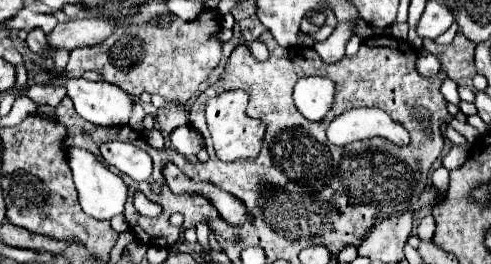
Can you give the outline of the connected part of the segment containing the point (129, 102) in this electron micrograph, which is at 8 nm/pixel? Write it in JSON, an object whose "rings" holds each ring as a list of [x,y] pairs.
{"rings":[[[45,68],[41,70],[31,70],[31,78],[37,82],[37,84],[65,84],[67,88],[67,96],[73,100],[75,104],[75,110],[81,118],[85,118],[87,122],[93,122],[97,126],[119,126],[119,124],[127,124],[129,118],[131,118],[131,110],[133,110],[133,98],[123,90],[119,88],[117,84],[111,84],[111,82],[105,82],[105,80],[99,80],[99,82],[91,82],[91,80],[67,80],[65,76],[59,76],[59,78],[53,78]]]}

